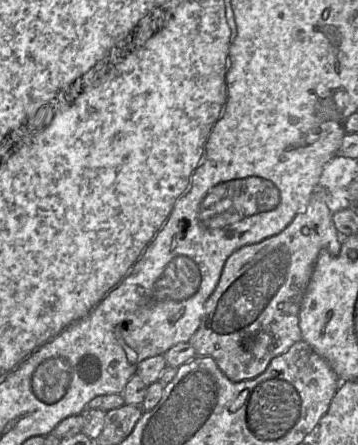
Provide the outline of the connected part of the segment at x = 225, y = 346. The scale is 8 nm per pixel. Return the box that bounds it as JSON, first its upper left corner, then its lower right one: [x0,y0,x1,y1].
[189,185,342,382]

